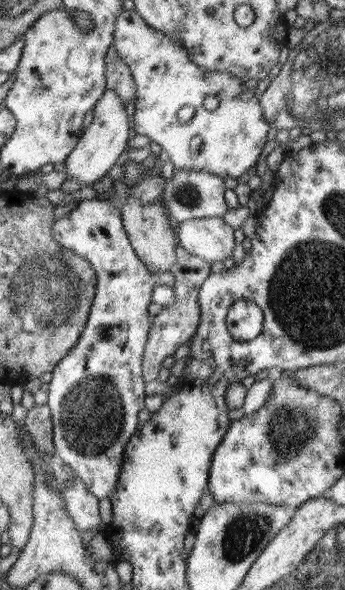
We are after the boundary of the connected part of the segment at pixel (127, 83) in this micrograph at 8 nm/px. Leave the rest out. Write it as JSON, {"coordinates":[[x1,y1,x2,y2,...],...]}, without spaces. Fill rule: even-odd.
{"coordinates":[[109,46,109,51,105,55,106,64,106,87,113,91,126,106,137,97,136,83,134,82,127,65,117,57,115,46]]}

